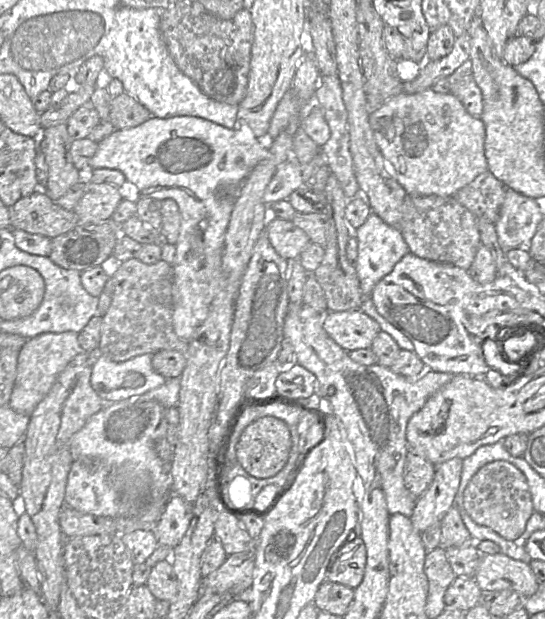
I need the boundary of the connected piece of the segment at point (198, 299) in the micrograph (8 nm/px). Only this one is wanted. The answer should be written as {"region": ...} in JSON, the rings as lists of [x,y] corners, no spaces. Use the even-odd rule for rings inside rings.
{"region":[[[150,115],[150,118],[139,126],[114,130],[98,142],[97,151],[90,159],[88,173],[100,168],[118,170],[124,174],[129,192],[158,200],[173,199],[177,203],[181,214],[181,227],[172,264],[173,327],[182,340],[190,340],[205,321],[221,283],[225,234],[236,200],[232,197],[218,198],[218,188],[227,186],[242,189],[253,169],[268,156],[268,141],[258,139],[247,125],[228,129],[195,116],[158,118]]]}

